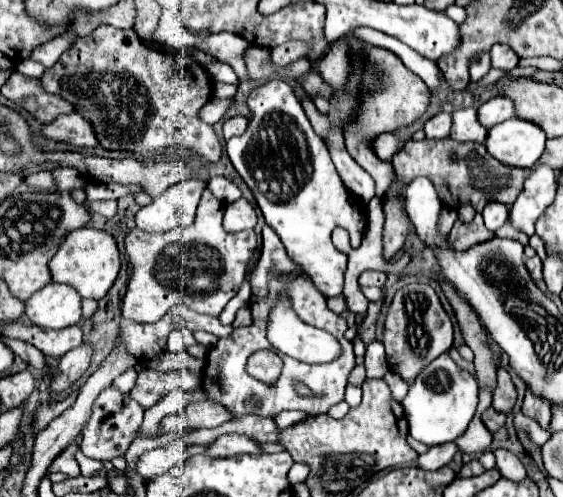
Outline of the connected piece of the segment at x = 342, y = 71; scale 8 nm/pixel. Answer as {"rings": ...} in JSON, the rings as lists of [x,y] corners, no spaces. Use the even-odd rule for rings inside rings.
{"rings":[[[340,40],[338,44],[334,44],[330,48],[330,52],[320,62],[318,72],[334,88],[342,88],[346,84],[346,78],[350,72],[350,58],[348,58],[348,50],[344,46],[344,40]]]}

